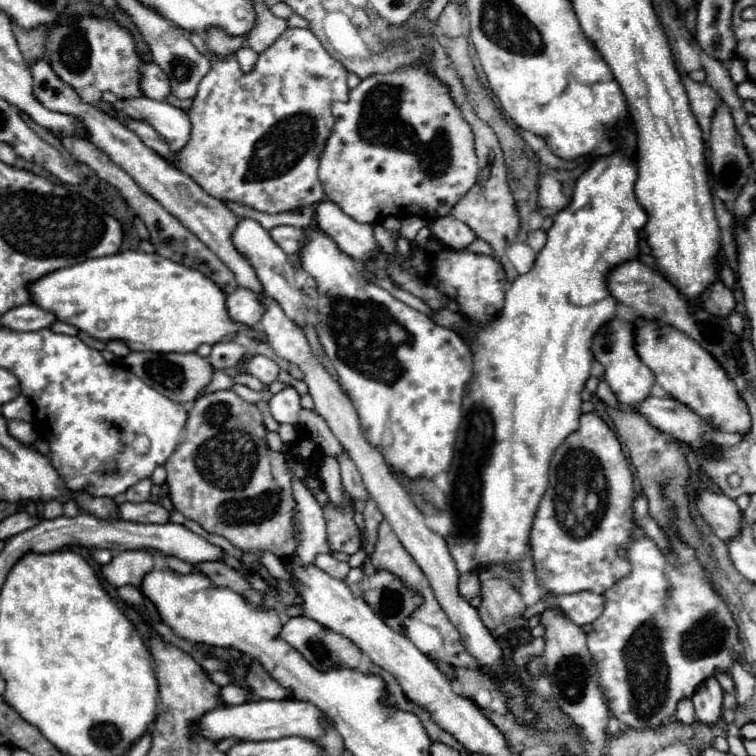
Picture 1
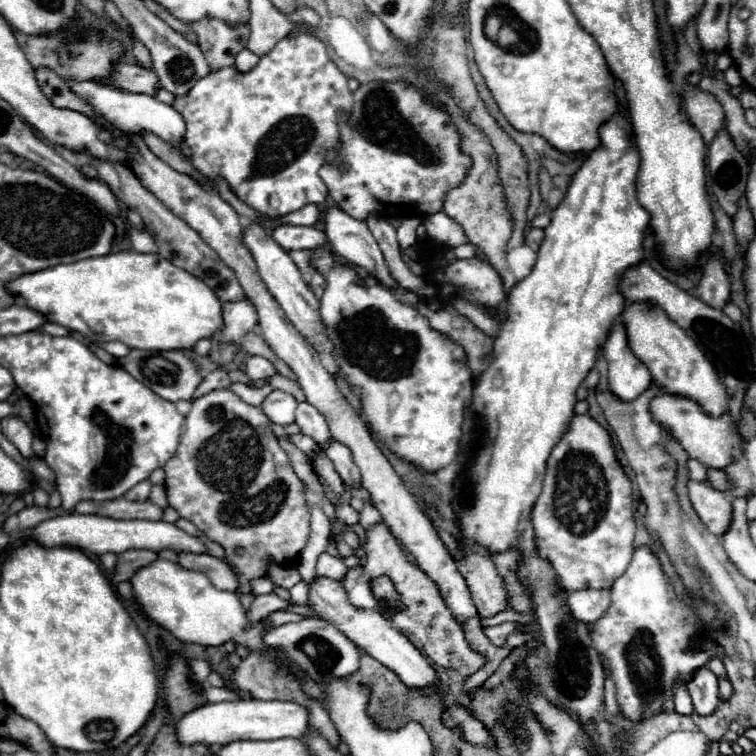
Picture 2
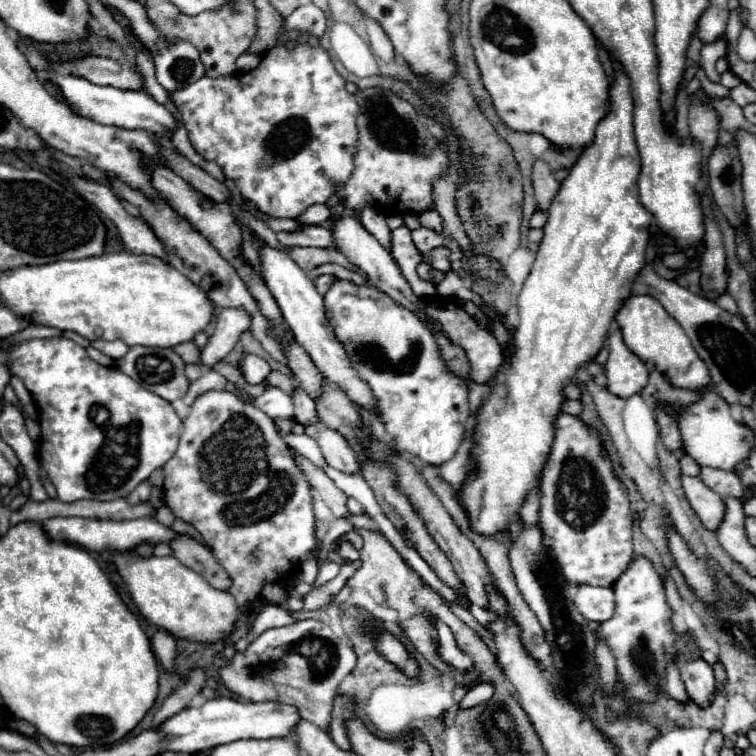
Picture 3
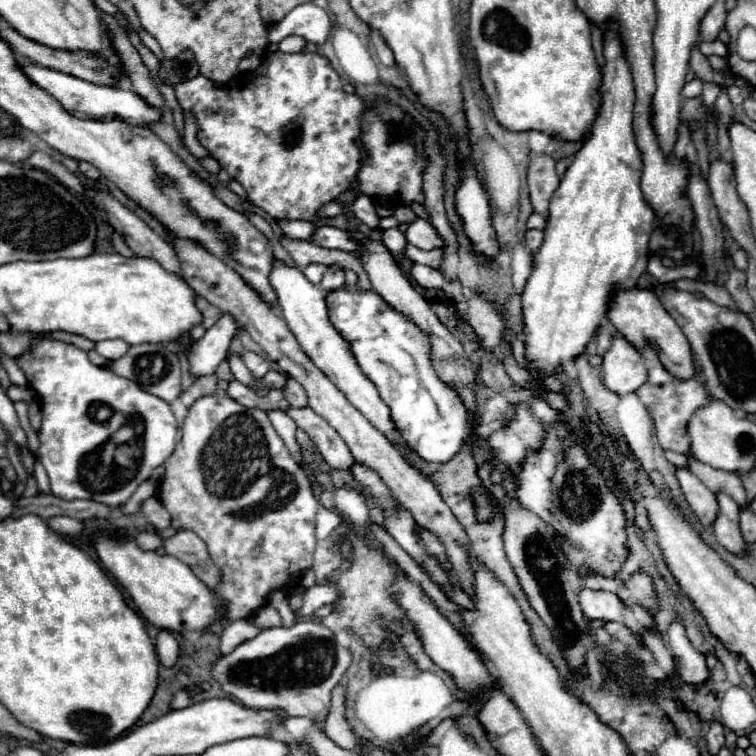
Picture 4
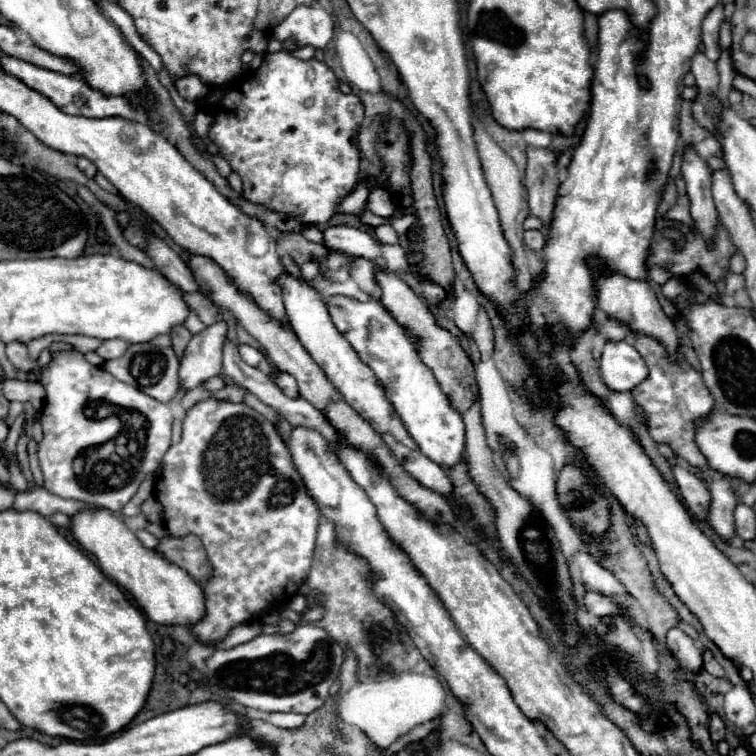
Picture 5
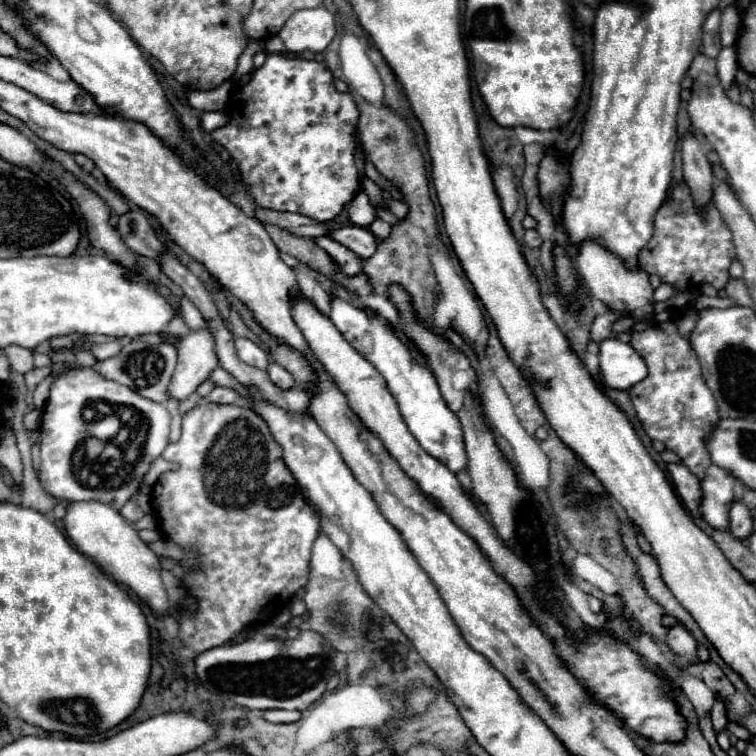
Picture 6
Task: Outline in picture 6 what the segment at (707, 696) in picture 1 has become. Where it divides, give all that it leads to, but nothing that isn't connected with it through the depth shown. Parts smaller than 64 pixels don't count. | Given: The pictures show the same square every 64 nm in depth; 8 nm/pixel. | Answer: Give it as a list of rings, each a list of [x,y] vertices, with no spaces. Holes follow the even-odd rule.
[[[672,626],[668,636],[666,636],[666,642],[670,646],[670,650],[676,654],[676,656],[684,656],[688,660],[696,660],[696,640],[692,638],[692,634],[682,628],[682,626]]]

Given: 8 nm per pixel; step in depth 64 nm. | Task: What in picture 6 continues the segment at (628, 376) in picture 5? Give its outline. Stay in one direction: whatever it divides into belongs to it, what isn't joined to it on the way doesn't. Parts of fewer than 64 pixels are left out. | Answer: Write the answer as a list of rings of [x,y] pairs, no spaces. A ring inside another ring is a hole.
[[[618,338],[602,340],[600,370],[604,384],[614,390],[630,390],[648,374],[648,368],[640,354],[628,342],[622,342]]]

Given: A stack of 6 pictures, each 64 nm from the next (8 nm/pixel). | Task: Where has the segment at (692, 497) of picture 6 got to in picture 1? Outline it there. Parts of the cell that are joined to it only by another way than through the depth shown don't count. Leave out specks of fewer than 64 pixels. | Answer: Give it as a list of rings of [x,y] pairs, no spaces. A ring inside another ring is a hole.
[[[700,492],[696,498],[696,506],[720,540],[728,542],[732,540],[732,536],[740,534],[740,524],[744,524],[744,518],[742,510],[732,498],[714,492]]]

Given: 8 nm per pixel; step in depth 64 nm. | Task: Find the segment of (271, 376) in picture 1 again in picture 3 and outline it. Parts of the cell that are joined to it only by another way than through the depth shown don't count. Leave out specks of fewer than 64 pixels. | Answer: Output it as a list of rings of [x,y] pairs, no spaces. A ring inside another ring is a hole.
[[[246,354],[242,360],[242,370],[244,370],[244,378],[248,384],[260,384],[266,380],[266,376],[272,372],[270,364],[254,354]]]

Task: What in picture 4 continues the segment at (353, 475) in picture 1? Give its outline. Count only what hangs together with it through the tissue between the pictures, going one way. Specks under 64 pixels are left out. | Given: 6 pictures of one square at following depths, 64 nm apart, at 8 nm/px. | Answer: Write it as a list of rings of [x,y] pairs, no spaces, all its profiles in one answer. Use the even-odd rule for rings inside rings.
[[[290,408],[286,414],[296,420],[296,426],[302,428],[312,442],[316,442],[316,448],[332,468],[352,468],[354,456],[350,448],[344,444],[344,440],[340,440],[338,432],[332,426],[328,426],[324,418],[312,412],[312,408]]]

